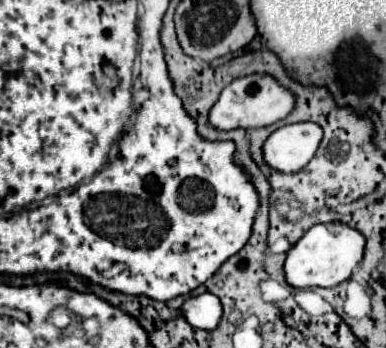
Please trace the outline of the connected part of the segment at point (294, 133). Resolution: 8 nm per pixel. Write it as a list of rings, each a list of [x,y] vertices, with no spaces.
[[[295,123],[273,131],[263,143],[263,161],[281,173],[301,171],[315,155],[323,137],[317,123]]]

